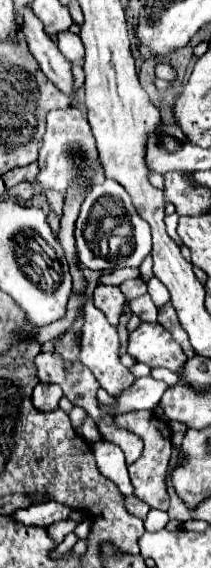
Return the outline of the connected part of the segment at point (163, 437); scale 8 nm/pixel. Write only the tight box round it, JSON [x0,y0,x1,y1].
[114,411,170,511]

